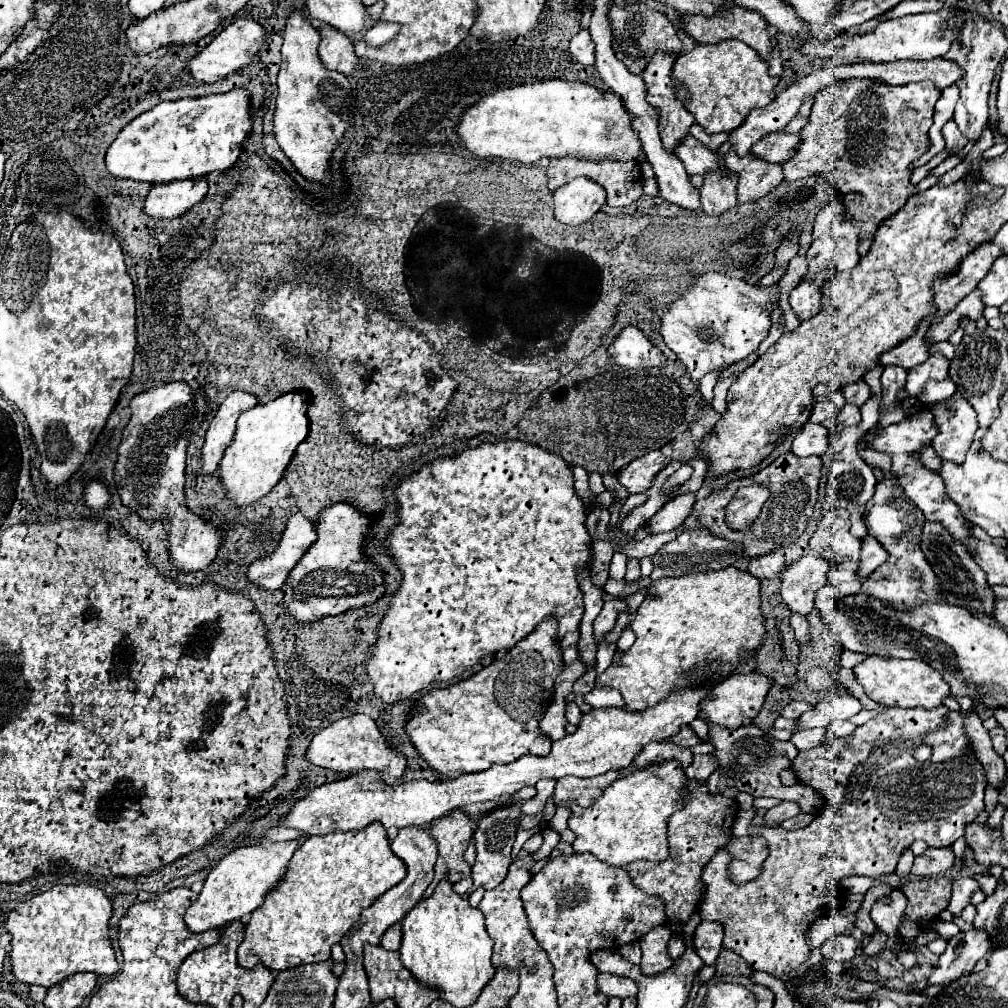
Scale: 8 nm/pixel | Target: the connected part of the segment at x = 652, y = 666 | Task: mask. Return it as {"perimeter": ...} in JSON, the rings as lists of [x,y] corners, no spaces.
{"perimeter":[[[734,566],[656,580],[650,596],[632,620],[636,642],[596,684],[618,688],[630,711],[656,706],[672,689],[708,684],[712,674],[714,684],[720,684],[740,672],[766,640],[766,620],[760,602],[760,580]]]}

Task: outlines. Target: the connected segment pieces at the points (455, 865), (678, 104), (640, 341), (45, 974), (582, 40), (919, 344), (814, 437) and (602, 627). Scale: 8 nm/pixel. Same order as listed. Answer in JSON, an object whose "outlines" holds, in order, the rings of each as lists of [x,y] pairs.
{"outlines":[[[[456,808],[448,812],[446,816],[440,816],[432,822],[430,828],[432,836],[438,842],[438,860],[434,866],[434,880],[424,892],[424,898],[432,894],[436,884],[448,874],[450,880],[458,882],[462,878],[470,878],[470,866],[464,862],[464,850],[468,848],[472,834],[474,834],[474,822],[470,816]]],[[[658,52],[656,56],[652,56],[648,68],[642,72],[642,78],[646,82],[646,88],[648,88],[648,94],[646,94],[646,100],[650,104],[654,104],[660,112],[660,138],[662,138],[662,144],[668,152],[674,152],[676,146],[684,140],[684,136],[688,134],[690,126],[696,122],[694,116],[684,108],[684,102],[676,96],[676,82],[672,80],[672,64],[676,60],[676,54],[662,54]]],[[[628,324],[618,336],[616,340],[610,344],[608,348],[608,356],[622,368],[654,368],[654,366],[662,366],[666,362],[666,356],[660,348],[656,348],[646,336],[644,332],[634,326]]],[[[58,884],[28,902],[20,902],[6,922],[12,934],[12,974],[24,984],[38,984],[44,988],[76,972],[114,976],[118,972],[118,962],[108,936],[110,918],[110,898],[92,886]]],[[[584,28],[580,30],[572,40],[570,40],[570,52],[572,56],[588,66],[588,64],[594,64],[594,44],[592,44],[592,38],[590,38],[590,30]]],[[[924,318],[920,324],[918,324],[918,330],[902,340],[898,346],[894,346],[892,350],[886,350],[880,360],[878,360],[878,366],[886,368],[886,366],[902,366],[906,370],[918,366],[918,364],[924,364],[928,360],[928,346],[924,342],[924,336],[926,336],[926,330],[928,330],[928,318]]],[[[806,422],[802,432],[792,442],[796,456],[824,456],[828,450],[828,432],[822,424]]],[[[608,600],[600,612],[600,616],[594,620],[594,634],[596,634],[596,642],[602,640],[602,636],[614,626],[618,612],[626,610],[626,604],[620,600]]]]}

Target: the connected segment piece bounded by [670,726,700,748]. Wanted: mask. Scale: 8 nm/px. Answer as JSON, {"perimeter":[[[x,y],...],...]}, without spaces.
{"perimeter":[[[684,726],[684,728],[680,728],[680,732],[674,736],[674,738],[670,738],[674,744],[678,744],[678,746],[684,746],[684,748],[688,748],[688,746],[694,746],[694,744],[698,744],[700,742],[700,738],[692,732],[692,728],[690,726]]]}

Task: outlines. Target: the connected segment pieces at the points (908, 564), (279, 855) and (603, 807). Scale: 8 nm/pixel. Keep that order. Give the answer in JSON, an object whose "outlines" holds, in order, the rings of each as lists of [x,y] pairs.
{"outlines":[[[[880,422],[874,428],[870,428],[864,434],[862,446],[858,448],[858,452],[872,468],[878,468],[884,474],[884,478],[876,482],[876,492],[866,504],[866,526],[870,536],[874,536],[888,552],[888,560],[864,580],[862,590],[870,598],[882,600],[886,606],[892,606],[894,610],[902,610],[902,608],[914,610],[916,606],[924,602],[946,602],[946,596],[940,590],[940,582],[932,566],[928,564],[924,552],[920,550],[920,532],[924,526],[924,516],[920,508],[916,508],[916,504],[910,498],[906,498],[904,488],[898,484],[898,478],[892,474],[890,470],[892,454],[880,452],[870,444],[880,434],[880,430],[882,430]]],[[[300,840],[286,842],[258,842],[252,846],[240,846],[216,864],[198,896],[198,900],[186,912],[186,926],[192,932],[204,932],[208,928],[224,928],[232,920],[240,920],[264,904],[266,896],[284,880],[288,862],[298,850]]],[[[670,760],[656,768],[644,768],[644,772],[632,772],[632,776],[620,778],[610,784],[600,800],[590,808],[572,804],[572,816],[568,828],[576,834],[574,852],[590,852],[608,866],[624,868],[636,860],[664,862],[670,856],[666,826],[668,816],[684,808],[684,794],[688,792],[688,778],[680,762]]]]}

